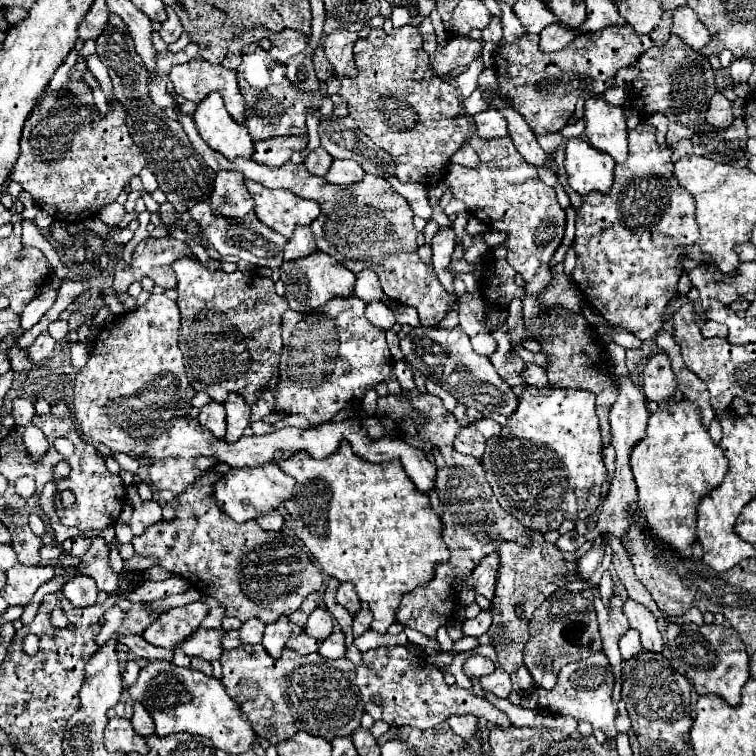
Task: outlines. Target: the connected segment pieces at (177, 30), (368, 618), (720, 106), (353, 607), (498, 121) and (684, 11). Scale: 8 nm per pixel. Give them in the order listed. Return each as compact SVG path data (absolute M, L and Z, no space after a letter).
M168 6L166 12L168 12L168 18L166 18L166 22L162 22L162 26L160 26L160 36L162 36L162 40L164 40L166 44L172 44L172 42L176 42L176 40L180 38L180 34L182 34L182 22L180 22L180 18L178 18L178 14L176 14L174 8Z
M360 608L358 614L354 616L354 636L362 636L368 628L370 628L370 622L372 622L372 612L370 608Z
M716 92L710 100L710 108L708 108L708 114L706 114L706 120L712 124L712 126L718 126L718 128L726 128L732 124L734 116L732 116L732 102Z
M340 582L338 590L336 590L336 602L340 606L344 606L346 610L350 610L350 614L354 614L360 608L360 600L358 600L354 586L350 582Z
M494 108L474 114L474 126L476 126L476 134L480 138L492 140L492 138L504 138L508 136L508 128L506 128L506 120L502 118L502 114Z
M678 6L678 10L674 10L674 14L672 14L672 20L674 20L672 34L680 36L684 40L684 44L692 46L694 50L700 50L708 44L710 34L708 34L706 26L698 20L694 10L690 10L688 6Z

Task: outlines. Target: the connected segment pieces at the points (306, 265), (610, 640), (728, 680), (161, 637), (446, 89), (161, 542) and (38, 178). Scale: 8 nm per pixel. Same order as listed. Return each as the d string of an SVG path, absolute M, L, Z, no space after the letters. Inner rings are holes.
M320 250L312 252L306 258L286 262L280 266L280 270L282 270L280 280L286 286L286 300L288 300L290 308L296 312L310 312L318 306L324 306L334 296L352 296L352 286L354 286L356 276L348 268L334 262L334 258L330 258L328 254L324 254Z
M618 596L612 598L610 608L602 608L602 612L598 612L598 622L600 622L600 636L602 636L604 652L608 656L612 674L614 674L614 678L620 678L622 654L618 650L618 640L630 626L622 612L622 600Z
M666 622L666 656L670 664L686 676L698 694L718 694L728 704L736 706L740 702L740 690L750 678L748 654L744 642L738 638L734 628L724 628L716 624L676 624Z
M200 600L182 608L172 608L160 614L156 622L152 622L144 630L142 638L154 646L174 648L178 642L182 642L200 626L206 614L208 614L208 606Z
M416 26L394 28L392 34L386 34L382 28L372 28L368 38L356 40L354 58L358 76L342 78L342 86L338 90L338 94L348 102L350 116L358 128L374 140L374 144L392 154L396 162L396 178L400 182L418 182L430 188L446 174L448 158L468 140L470 118L464 112L460 92L454 88L454 84L432 72L430 56L422 48L422 36Z
M206 474L202 480L188 486L184 494L178 496L176 518L172 522L158 522L150 526L142 536L132 538L134 552L138 556L154 556L158 558L158 566L166 572L176 574L190 582L194 590L200 594L216 598L224 608L226 616L234 616L240 622L248 618L260 618L264 624L274 622L280 616L290 616L294 610L300 608L302 600L310 594L320 590L322 586L322 572L310 560L304 544L292 536L288 530L280 532L266 532L258 526L258 522L234 522L228 514L224 514L212 496L212 486L218 480L218 474Z
M46 90L44 96L36 102L34 112L30 112L30 118L26 118L20 138L20 156L14 164L14 170L10 170L10 180L20 182L22 188L38 202L38 206L54 220L76 224L96 216L98 210L102 210L108 202L114 202L144 166L144 152L138 144L134 144L128 132L126 108L120 102L114 102L108 112L102 114L100 110L84 106L70 90Z

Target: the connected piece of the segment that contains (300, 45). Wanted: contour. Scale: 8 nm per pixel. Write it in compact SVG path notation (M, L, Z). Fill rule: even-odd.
M284 28L282 32L278 34L272 34L272 38L268 38L272 42L272 58L274 60L280 60L280 62L286 62L288 58L292 58L294 54L302 52L306 48L306 40L300 32L294 32L294 30L288 30Z

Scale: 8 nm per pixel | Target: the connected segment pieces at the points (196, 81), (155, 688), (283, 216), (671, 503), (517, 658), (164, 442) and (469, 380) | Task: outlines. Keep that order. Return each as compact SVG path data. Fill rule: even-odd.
M194 58L194 62L172 66L168 80L174 86L172 90L176 96L192 102L200 102L212 90L220 92L230 116L238 124L244 124L246 106L240 96L234 70L228 70L222 64L210 64L202 58Z
M168 660L148 662L140 670L138 682L128 688L132 700L142 702L142 706L150 712L156 724L156 734L168 736L176 732L200 734L216 742L218 748L230 754L242 754L250 750L250 744L256 740L256 734L246 718L240 716L238 706L226 694L220 680L210 678L198 670L178 668Z
M246 180L246 188L254 198L256 216L284 238L290 238L298 224L308 226L320 214L318 202L298 198L288 190L264 188L250 180Z
M682 398L666 410L650 414L646 436L630 452L630 466L638 488L640 510L652 528L654 536L674 548L682 558L688 558L696 540L694 510L704 494L716 488L726 470L728 460L702 424L702 414L696 402Z
M530 530L530 546L518 546L518 542L502 542L498 546L498 576L496 576L496 592L492 598L492 624L486 632L490 636L490 646L494 646L498 654L498 666L512 674L520 668L522 648L528 642L528 622L532 612L558 588L576 580L576 554L562 552L556 544L548 544L540 532Z
M152 294L146 304L138 306L138 310L114 318L100 330L88 364L76 372L74 380L72 420L84 440L102 442L110 450L128 456L146 454L152 460L168 456L214 456L228 466L266 464L274 460L278 450L282 450L284 456L290 456L296 450L306 450L312 458L322 460L336 452L338 444L346 440L354 452L368 462L390 462L398 458L404 472L422 494L430 494L436 488L436 466L420 448L412 448L402 438L386 436L370 440L356 418L346 418L334 424L324 422L310 430L282 428L266 436L242 436L234 444L214 438L210 430L190 418L190 398L196 390L186 378L184 356L178 348L178 328L178 304L164 294Z
M416 326L412 328L406 338L400 340L400 350L404 354L404 360L420 370L426 378L448 390L460 404L476 408L478 412L486 414L502 414L510 416L516 406L518 398L512 392L510 386L504 384L504 380L498 376L494 370L490 358L478 356L472 346L468 334L456 326L452 330L442 330L442 328L432 328L432 326Z

